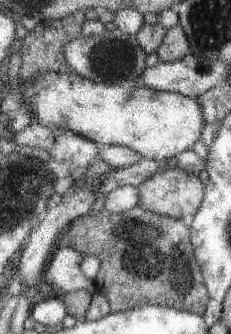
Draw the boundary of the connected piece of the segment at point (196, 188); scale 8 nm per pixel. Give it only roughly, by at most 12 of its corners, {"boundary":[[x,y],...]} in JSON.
{"boundary":[[177,164],[137,186],[137,205],[164,217],[195,214],[204,187]]}

